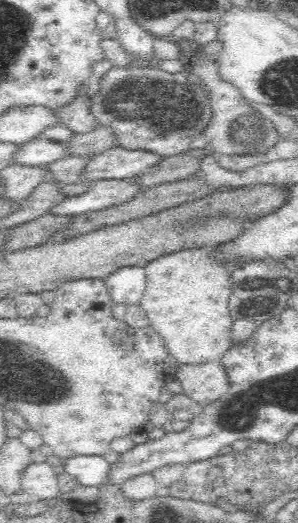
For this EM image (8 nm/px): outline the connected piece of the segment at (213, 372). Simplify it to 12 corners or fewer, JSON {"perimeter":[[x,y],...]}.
{"perimeter":[[221,359],[184,363],[176,378],[202,404],[230,388]]}

